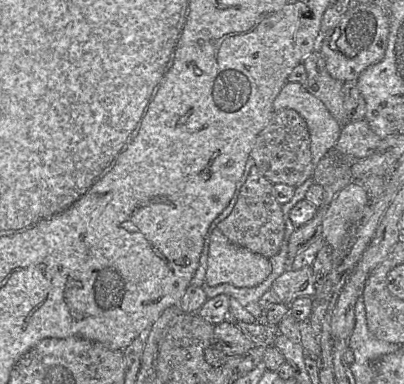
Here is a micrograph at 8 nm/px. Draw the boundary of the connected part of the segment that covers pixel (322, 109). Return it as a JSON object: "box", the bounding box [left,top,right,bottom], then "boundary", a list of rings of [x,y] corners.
{"box":[273,82,342,165],"boundary":[[[286,82],[273,101],[274,112],[283,109],[293,109],[305,120],[316,165],[337,143],[342,125],[318,98],[298,83]]]}

